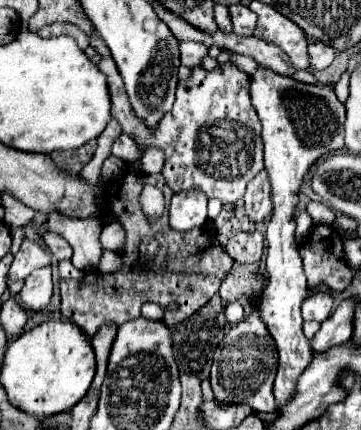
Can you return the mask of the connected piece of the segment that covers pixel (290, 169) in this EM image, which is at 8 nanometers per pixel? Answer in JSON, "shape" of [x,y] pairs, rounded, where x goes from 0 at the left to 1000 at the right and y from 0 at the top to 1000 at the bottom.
{"shape":[[[717,158],[695,177],[695,233],[729,288],[734,330],[734,400],[745,400],[756,502],[740,516],[740,637],[745,651],[729,670],[717,730],[734,744],[745,777],[762,791],[773,819],[773,856],[756,898],[767,940],[801,940],[817,921],[823,884],[873,819],[856,809],[856,791],[839,777],[834,707],[850,693],[850,647],[839,637],[828,572],[817,563],[817,502],[828,474],[828,447],[861,386],[900,358],[950,344],[950,284],[956,247],[928,223],[928,195],[839,195],[801,177],[762,172],[756,163]]]}

